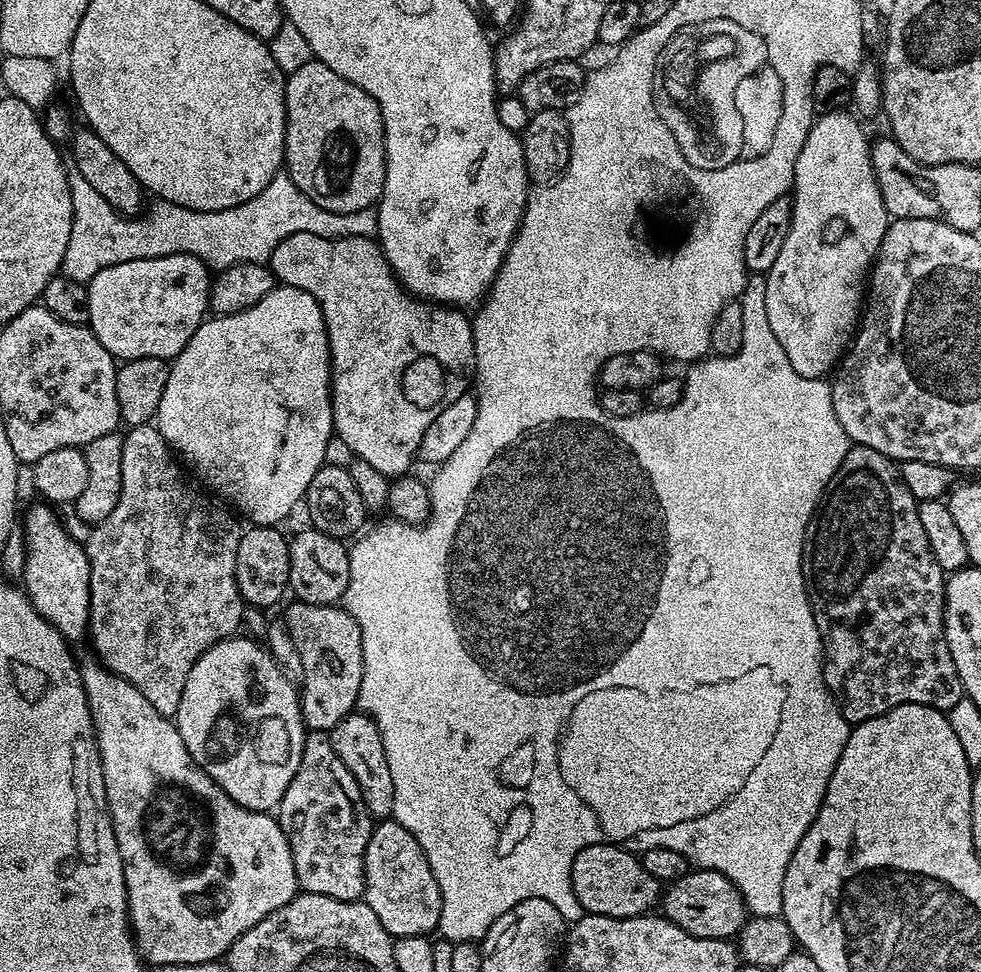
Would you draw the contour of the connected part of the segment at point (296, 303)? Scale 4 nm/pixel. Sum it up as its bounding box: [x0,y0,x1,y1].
[154,286,334,526]

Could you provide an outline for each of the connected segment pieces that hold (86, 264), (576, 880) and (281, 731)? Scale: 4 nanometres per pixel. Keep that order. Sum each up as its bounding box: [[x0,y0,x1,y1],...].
[[62,170,378,282],[572,844,662,918],[174,634,306,813]]

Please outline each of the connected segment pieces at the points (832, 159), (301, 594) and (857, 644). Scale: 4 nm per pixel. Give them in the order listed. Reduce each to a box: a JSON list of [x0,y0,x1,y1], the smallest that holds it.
[[764,110,890,379],[288,527,350,604],[802,446,964,726]]

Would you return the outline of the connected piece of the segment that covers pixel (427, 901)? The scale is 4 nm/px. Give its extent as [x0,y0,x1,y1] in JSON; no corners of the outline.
[364,818,442,936]

